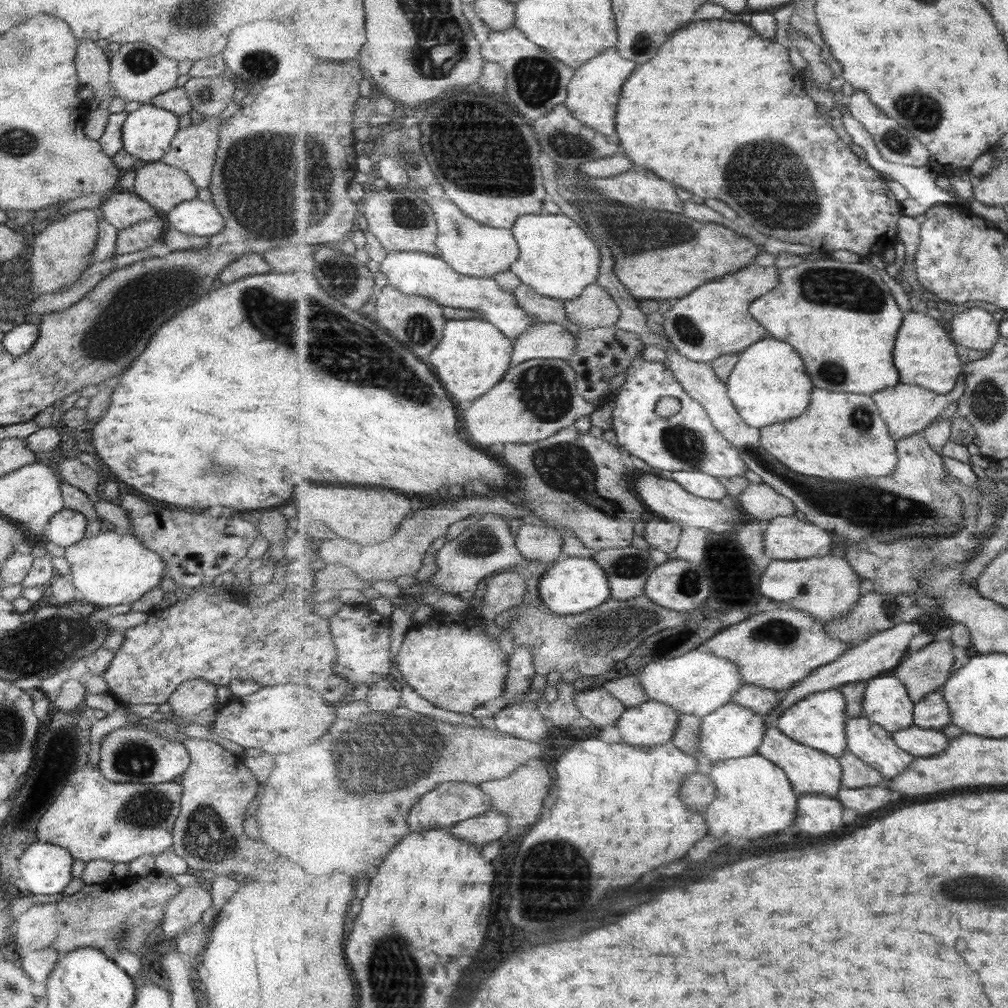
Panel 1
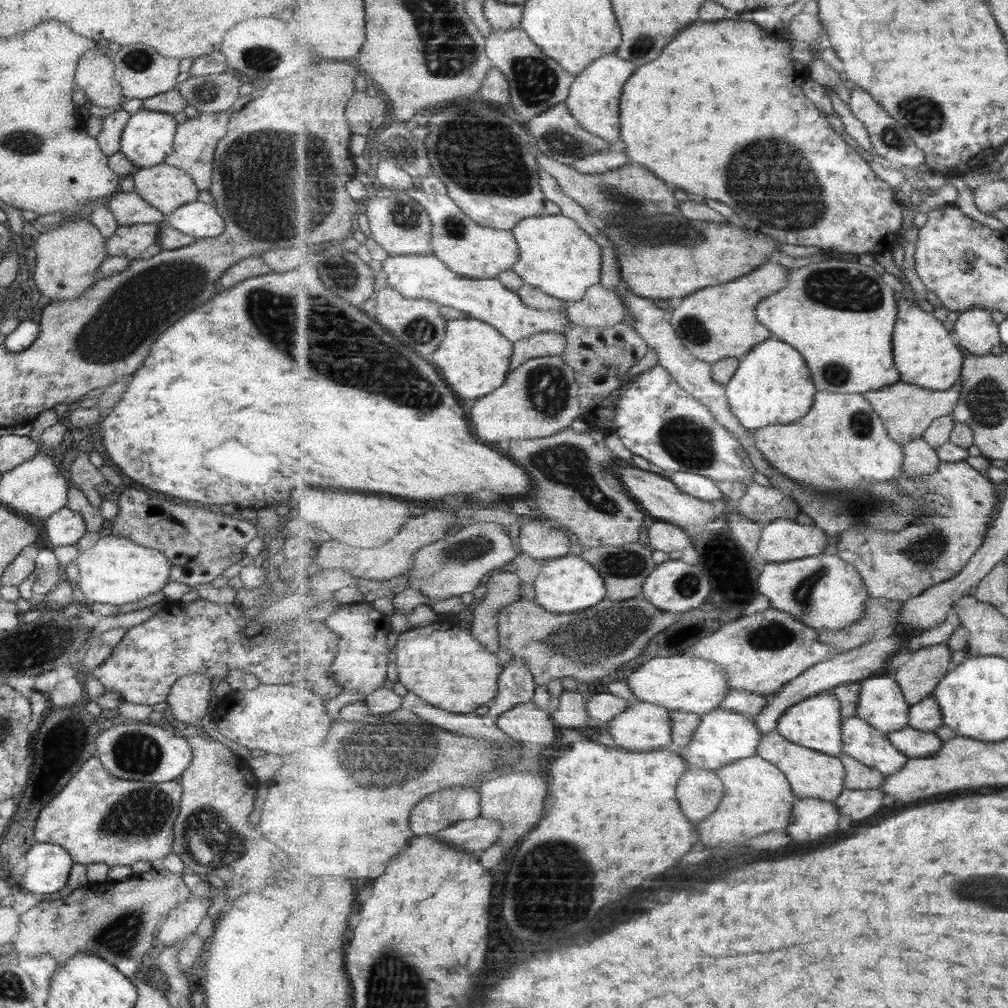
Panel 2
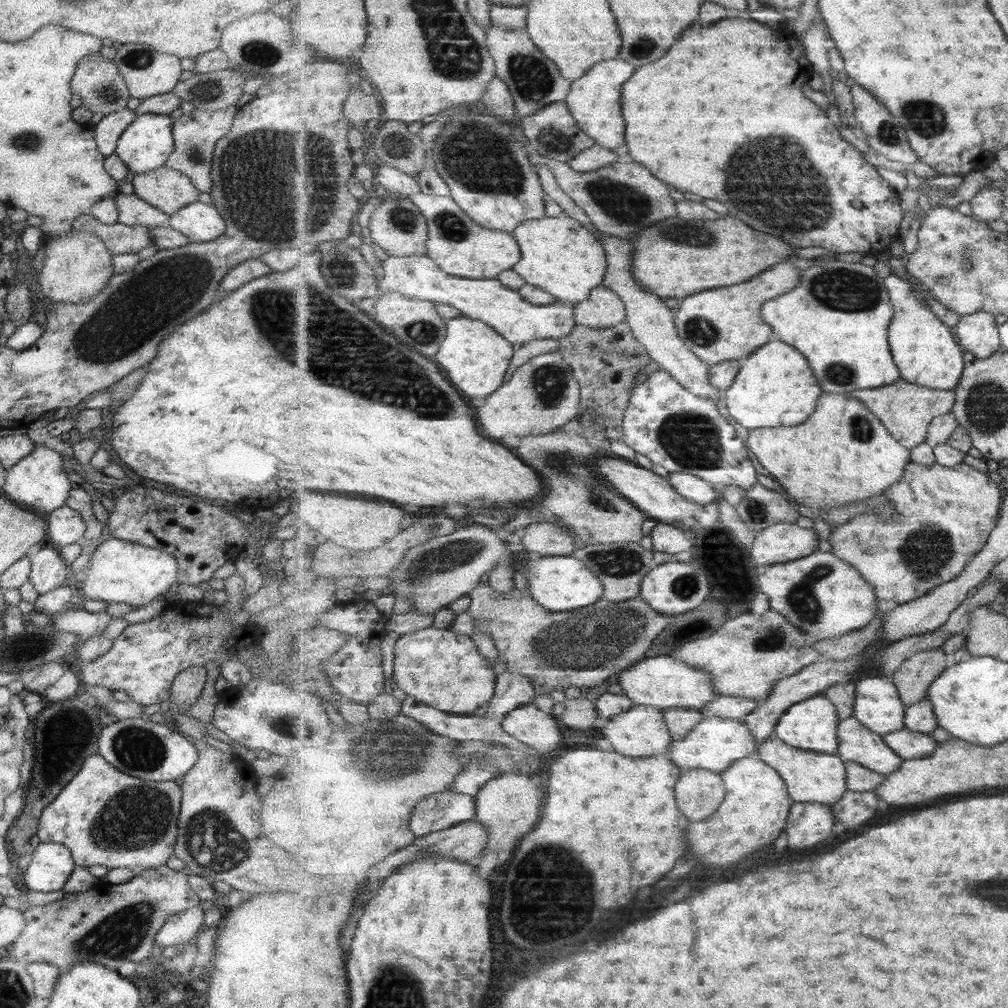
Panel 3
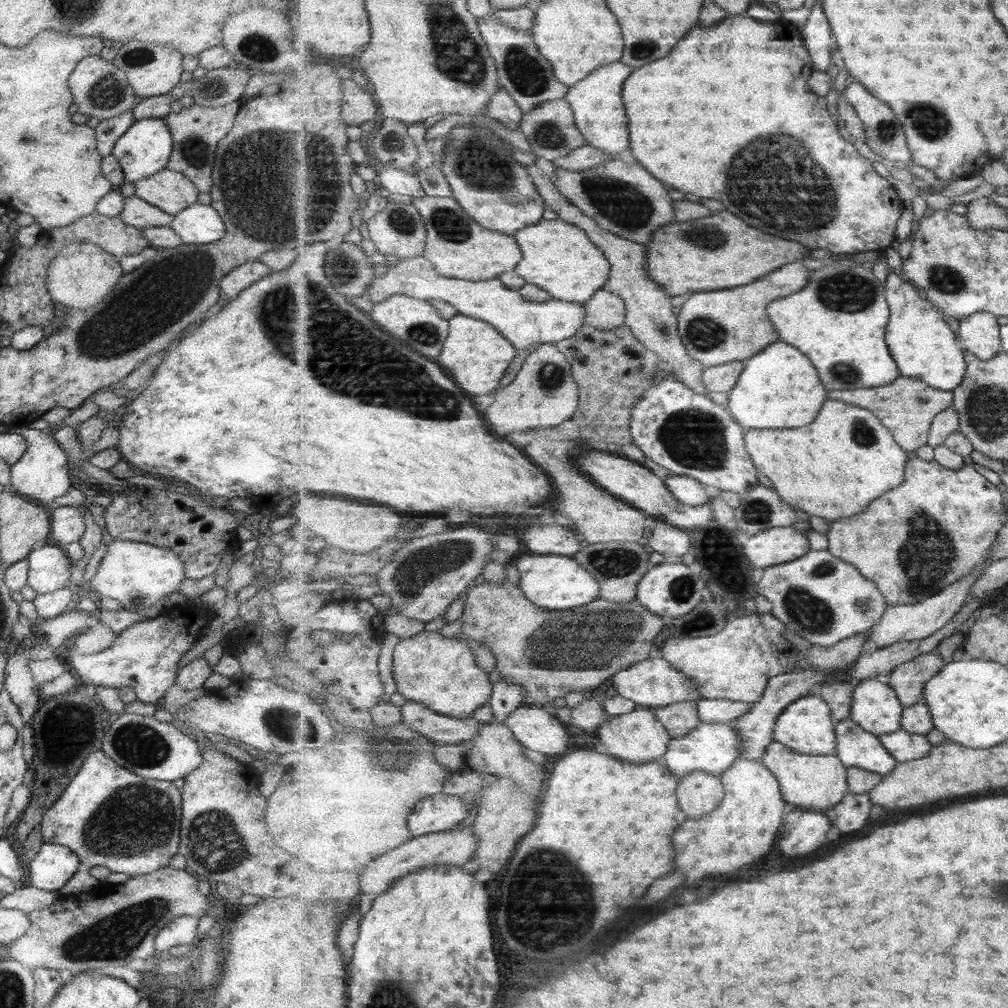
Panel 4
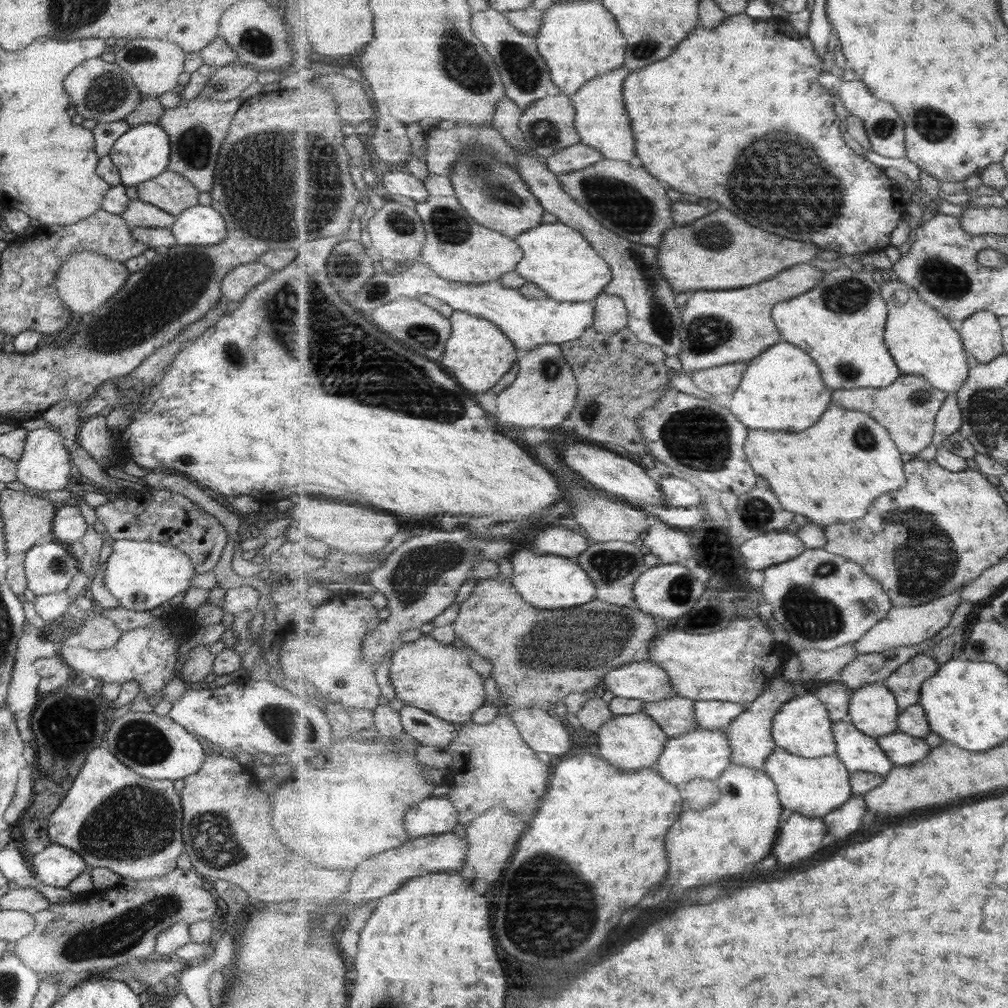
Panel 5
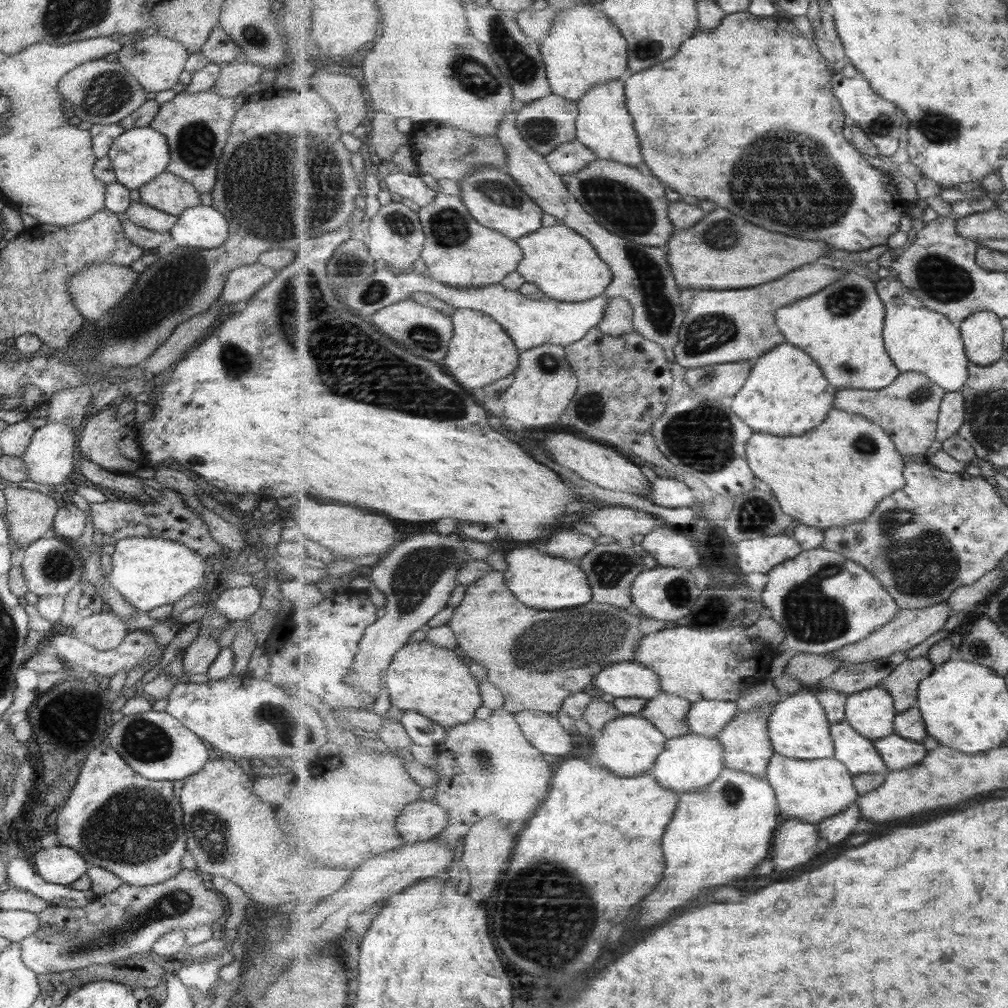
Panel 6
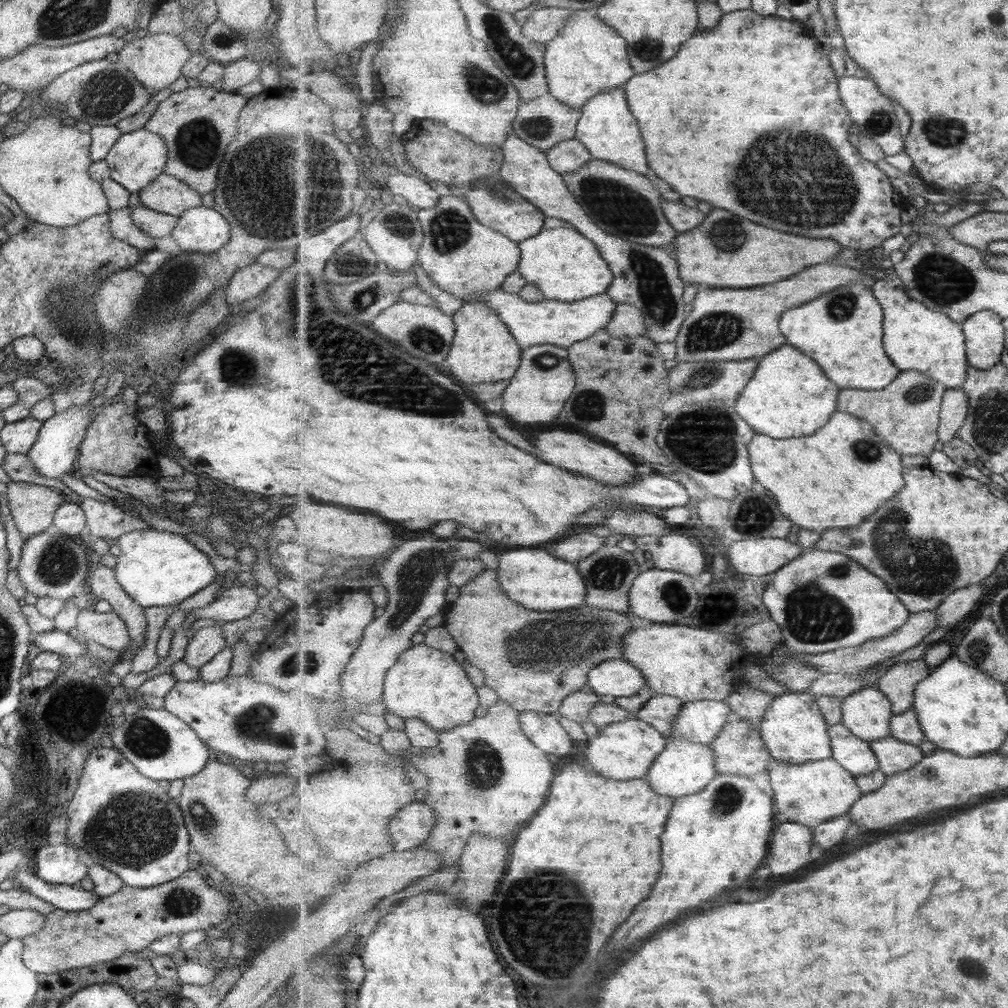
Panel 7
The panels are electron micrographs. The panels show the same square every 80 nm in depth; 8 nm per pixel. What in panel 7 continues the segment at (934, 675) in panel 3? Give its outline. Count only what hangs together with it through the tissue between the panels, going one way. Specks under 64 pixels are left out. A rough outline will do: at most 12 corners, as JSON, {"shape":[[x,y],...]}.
{"shape":[[924,658],[897,663],[871,687],[891,699],[895,715],[914,706],[930,671]]}

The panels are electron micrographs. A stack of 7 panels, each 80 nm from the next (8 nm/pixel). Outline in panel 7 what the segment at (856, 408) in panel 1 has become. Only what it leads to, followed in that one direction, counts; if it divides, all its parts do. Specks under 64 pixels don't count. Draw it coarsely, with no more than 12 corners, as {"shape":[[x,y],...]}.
{"shape":[[839,410],[813,436],[757,433],[754,476],[819,533],[906,485],[902,455]]}

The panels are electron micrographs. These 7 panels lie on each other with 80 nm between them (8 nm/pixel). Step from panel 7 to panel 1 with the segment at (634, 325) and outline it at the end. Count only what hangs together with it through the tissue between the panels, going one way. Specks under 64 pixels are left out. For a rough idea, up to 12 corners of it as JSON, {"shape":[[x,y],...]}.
{"shape":[[598,282],[566,301],[580,327],[618,324],[622,310]]}

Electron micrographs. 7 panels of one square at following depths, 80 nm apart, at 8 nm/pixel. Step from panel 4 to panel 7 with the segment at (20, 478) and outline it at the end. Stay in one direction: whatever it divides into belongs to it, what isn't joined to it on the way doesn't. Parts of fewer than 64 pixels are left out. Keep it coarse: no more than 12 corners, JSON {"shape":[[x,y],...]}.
{"shape":[[88,403],[42,422],[26,454],[37,474],[70,473],[91,425]]}

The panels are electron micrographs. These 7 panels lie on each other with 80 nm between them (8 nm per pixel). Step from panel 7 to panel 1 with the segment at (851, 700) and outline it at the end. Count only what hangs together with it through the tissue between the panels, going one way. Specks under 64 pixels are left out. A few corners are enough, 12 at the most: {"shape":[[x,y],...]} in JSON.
{"shape":[[901,678],[868,680],[862,716],[894,733],[914,724]]}

